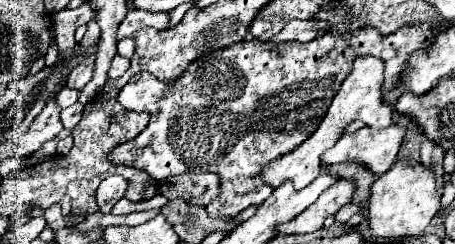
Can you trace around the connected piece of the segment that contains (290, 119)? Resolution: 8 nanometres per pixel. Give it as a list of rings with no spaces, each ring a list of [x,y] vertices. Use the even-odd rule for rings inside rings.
[[[432,25],[400,27],[390,35],[380,35],[378,29],[364,27],[348,31],[344,35],[326,33],[308,43],[300,41],[272,43],[272,41],[252,39],[252,41],[234,43],[226,49],[216,49],[212,53],[194,59],[186,67],[186,71],[174,81],[158,81],[146,71],[136,73],[118,93],[118,101],[126,109],[150,113],[150,121],[148,127],[138,137],[134,137],[126,145],[116,147],[110,153],[110,159],[114,163],[124,163],[142,169],[156,181],[164,181],[170,175],[194,173],[194,171],[216,173],[220,177],[220,193],[216,199],[212,199],[206,211],[212,217],[236,217],[246,207],[260,205],[262,201],[266,201],[266,197],[270,197],[274,189],[266,185],[264,179],[260,179],[262,169],[270,161],[296,149],[318,129],[322,117],[328,111],[332,97],[338,93],[342,81],[348,77],[356,55],[376,55],[386,63],[384,71],[386,79],[382,89],[388,89],[390,85],[394,85],[394,77],[398,77],[398,69],[402,69],[406,57],[412,51],[430,45],[430,41],[434,41]]]

